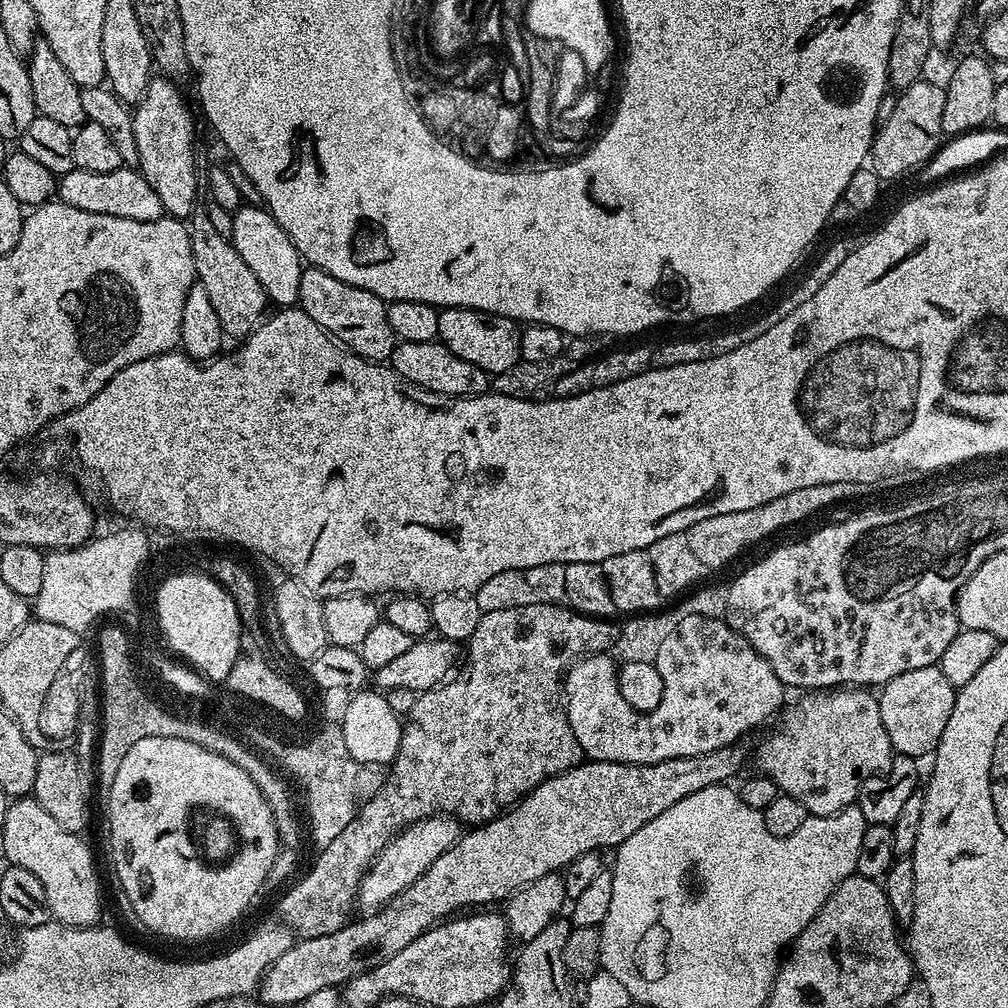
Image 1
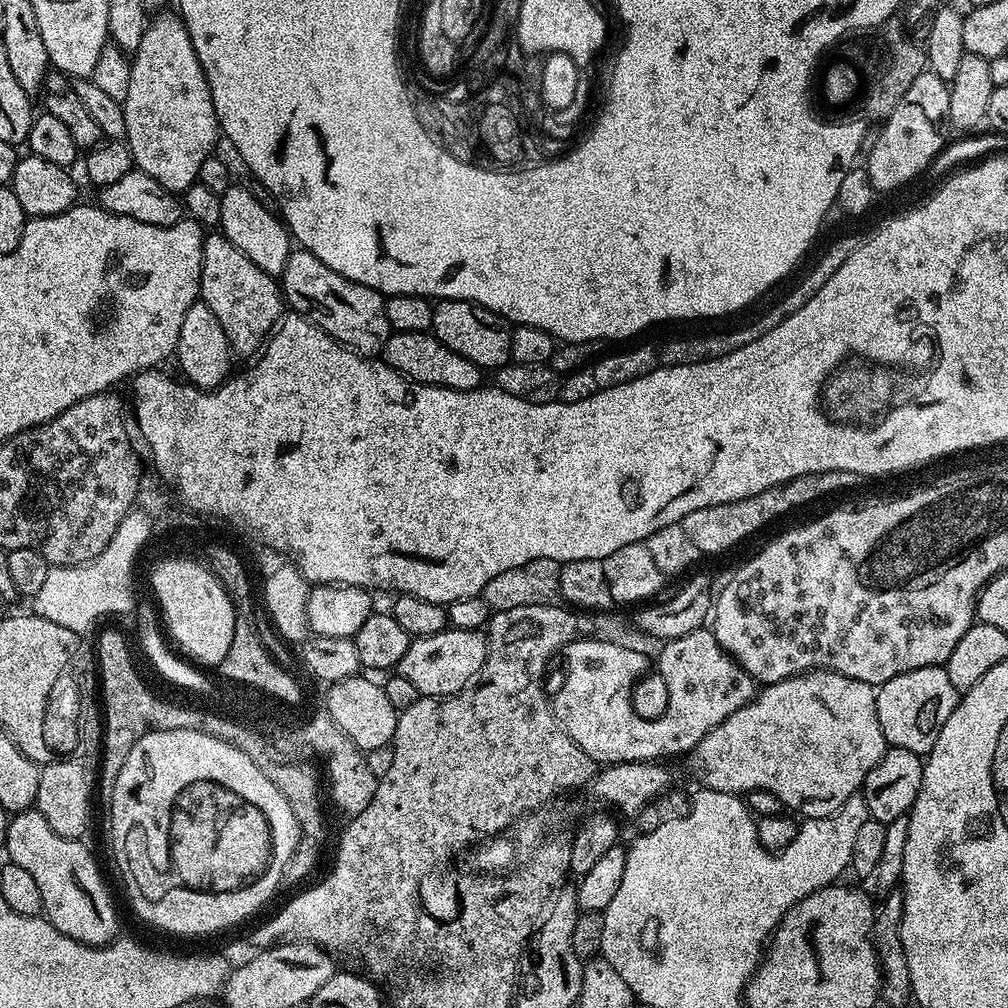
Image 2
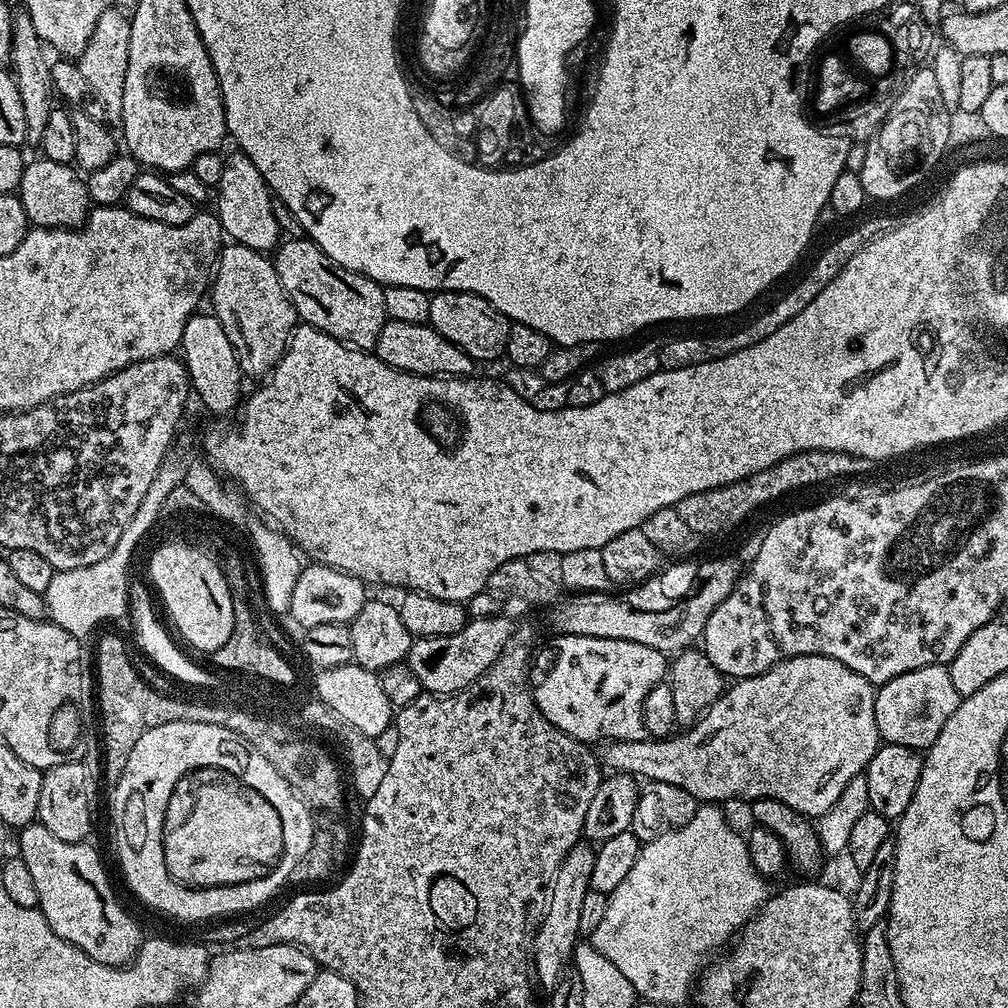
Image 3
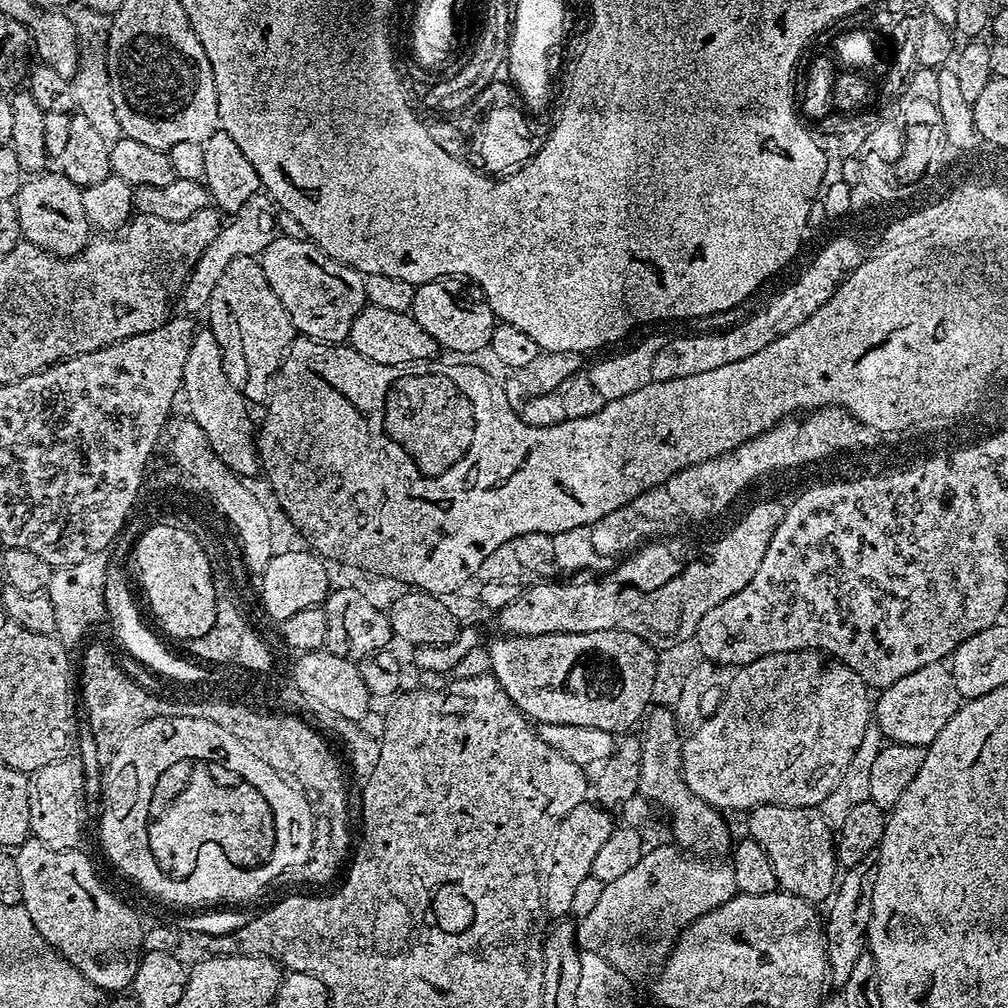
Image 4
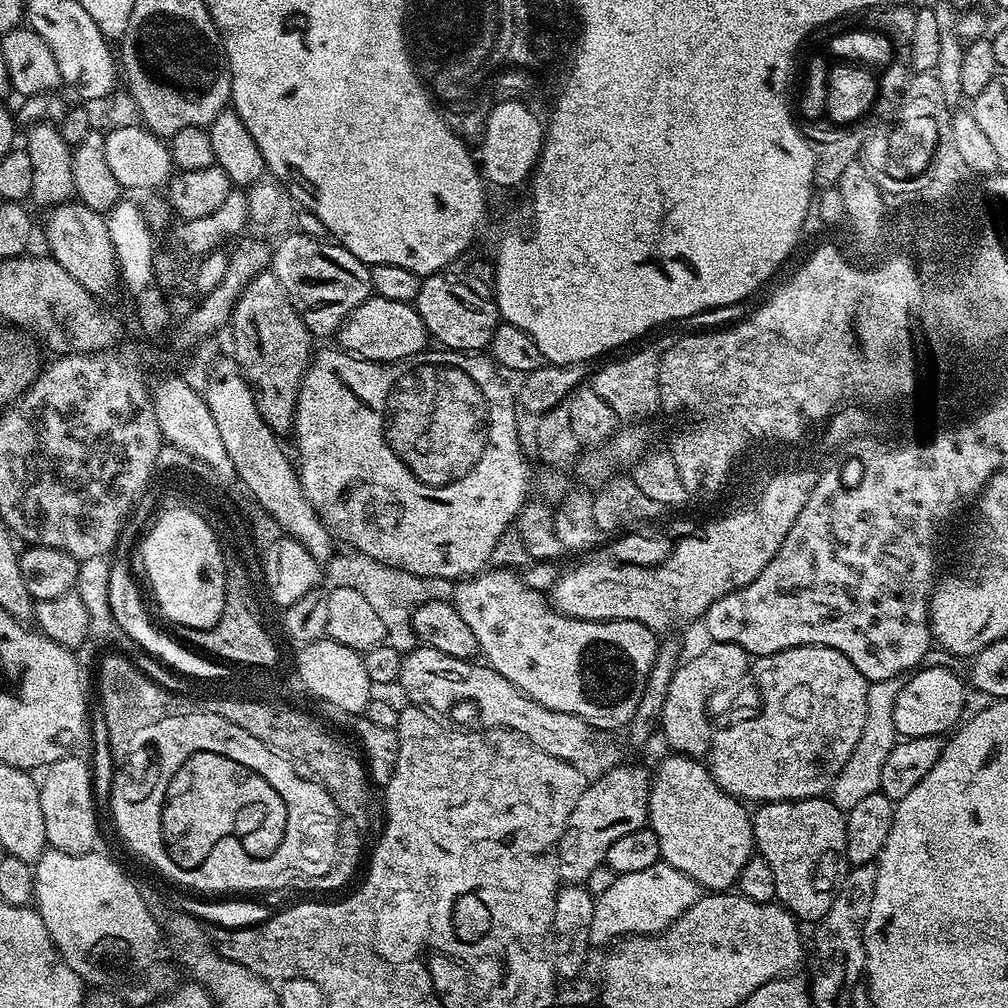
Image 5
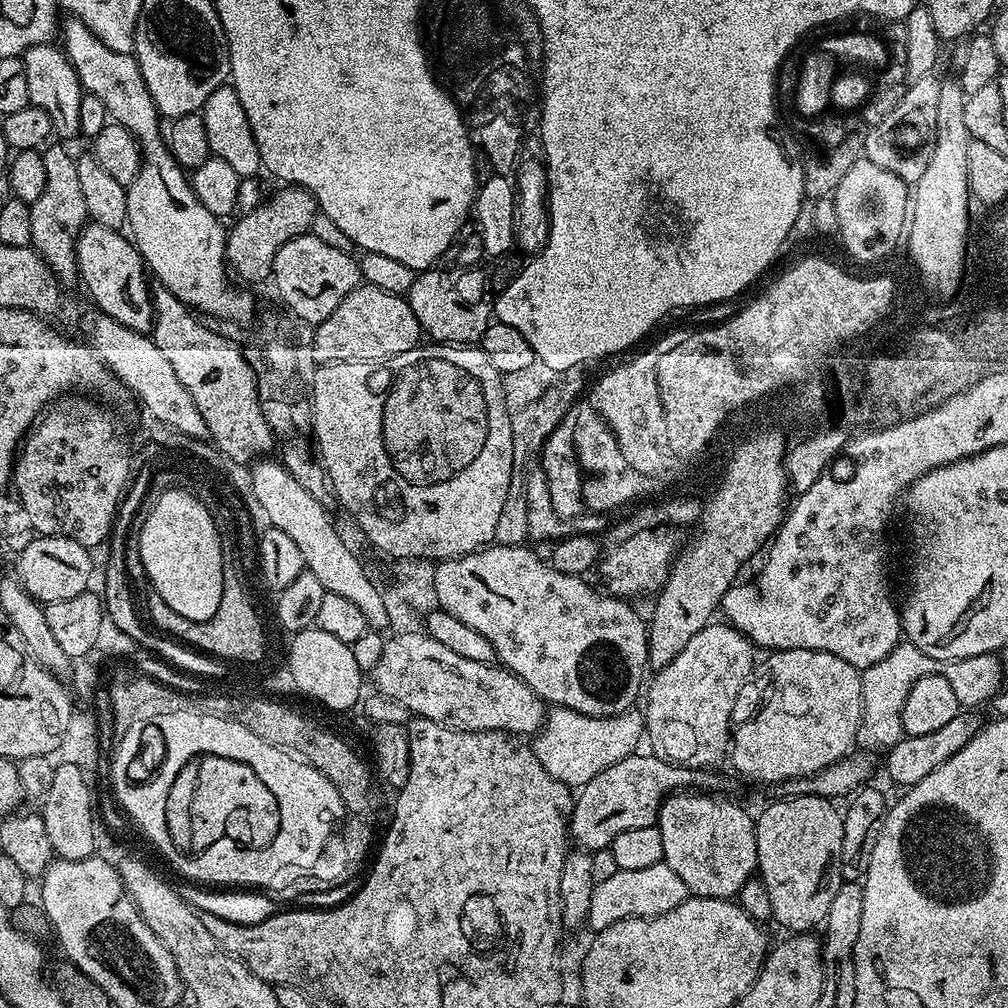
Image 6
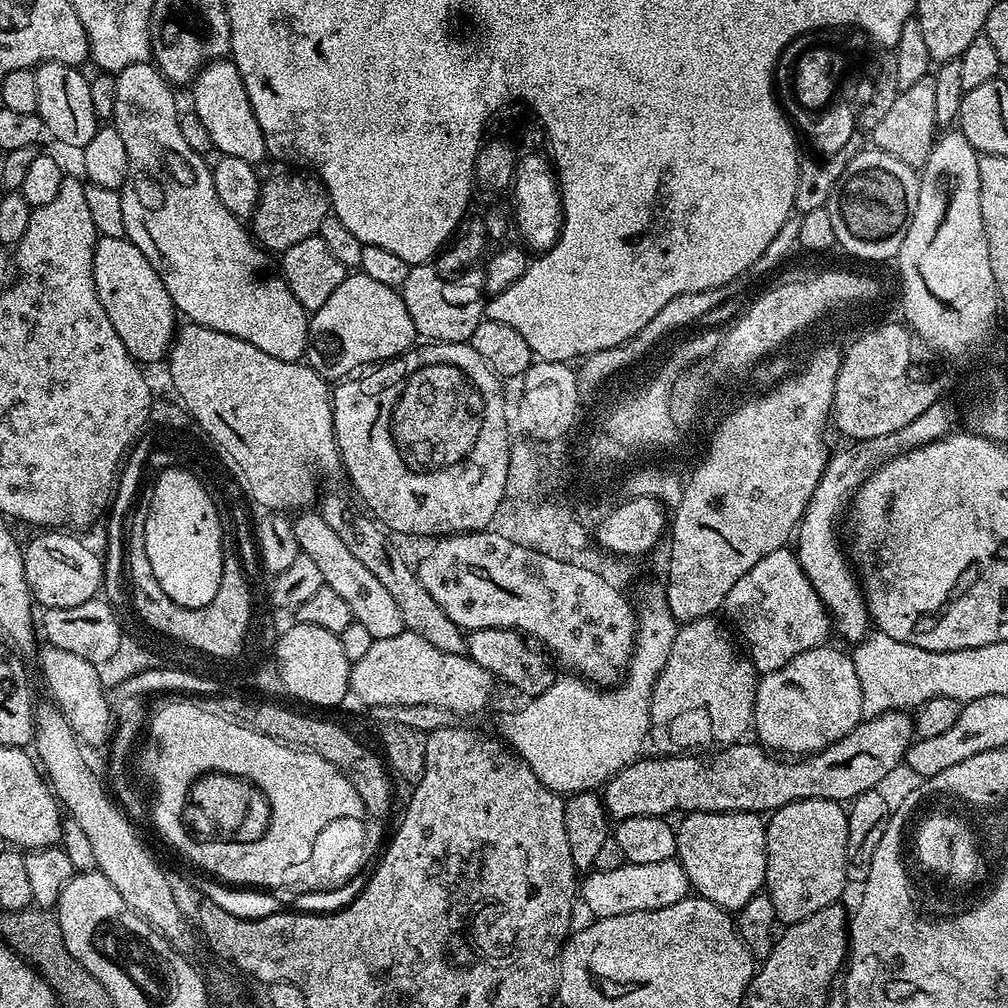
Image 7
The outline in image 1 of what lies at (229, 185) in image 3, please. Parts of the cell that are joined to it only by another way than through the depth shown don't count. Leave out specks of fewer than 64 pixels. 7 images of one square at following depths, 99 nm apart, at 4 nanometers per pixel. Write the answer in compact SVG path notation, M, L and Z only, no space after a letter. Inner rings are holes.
M241 206L232 213L232 244L242 254L242 262L250 266L254 278L262 282L262 290L276 306L292 306L299 301L300 283L305 265L299 250L290 242L286 230L269 214L267 207Z

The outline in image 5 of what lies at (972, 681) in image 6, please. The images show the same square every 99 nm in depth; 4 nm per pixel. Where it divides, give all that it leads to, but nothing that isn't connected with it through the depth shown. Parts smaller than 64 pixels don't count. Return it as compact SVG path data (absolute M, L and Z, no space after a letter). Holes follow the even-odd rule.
M874 680L869 683L866 694L866 726L858 746L854 746L854 754L842 766L830 789L830 799L833 804L845 810L858 806L862 798L880 791L882 782L882 766L886 762L886 754L894 750L898 742L896 727L894 726L894 702L900 693L901 681Z

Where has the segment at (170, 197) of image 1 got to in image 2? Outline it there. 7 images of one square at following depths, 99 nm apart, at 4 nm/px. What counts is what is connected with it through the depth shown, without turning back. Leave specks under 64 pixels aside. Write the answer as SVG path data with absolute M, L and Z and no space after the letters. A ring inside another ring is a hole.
M168 10L153 15L142 34L142 42L138 42L138 50L131 53L130 63L129 90L122 103L126 118L124 140L132 155L132 163L170 191L182 194L190 185L197 183L202 162L213 155L212 147L216 144L216 136L218 140L221 135L221 130L216 121L206 74L198 62L198 54L194 54L194 42L190 42L190 34L179 15L172 13L171 16Z

